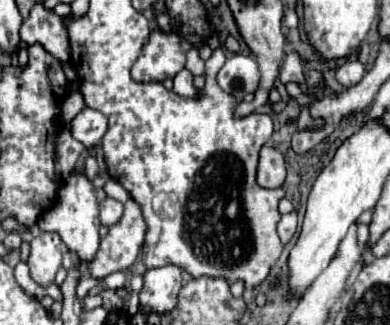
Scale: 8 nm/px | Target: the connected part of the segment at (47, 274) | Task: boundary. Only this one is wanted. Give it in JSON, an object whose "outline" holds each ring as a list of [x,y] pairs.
{"outline":[[[41,232],[33,238],[27,264],[35,282],[41,286],[53,282],[57,270],[61,268],[61,238],[55,232]]]}

